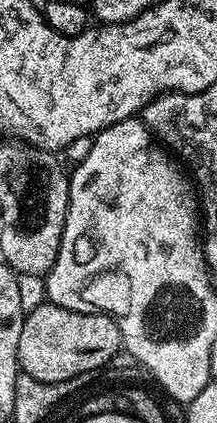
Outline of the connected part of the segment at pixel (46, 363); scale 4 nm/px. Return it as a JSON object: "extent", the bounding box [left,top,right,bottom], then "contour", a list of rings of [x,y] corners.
{"extent":[17,302,122,382],"contour":[[[42,302],[38,308],[28,309],[23,334],[19,334],[17,363],[22,373],[31,375],[39,382],[76,381],[77,376],[109,366],[122,348],[121,331],[112,316],[103,312],[76,312]]]}

